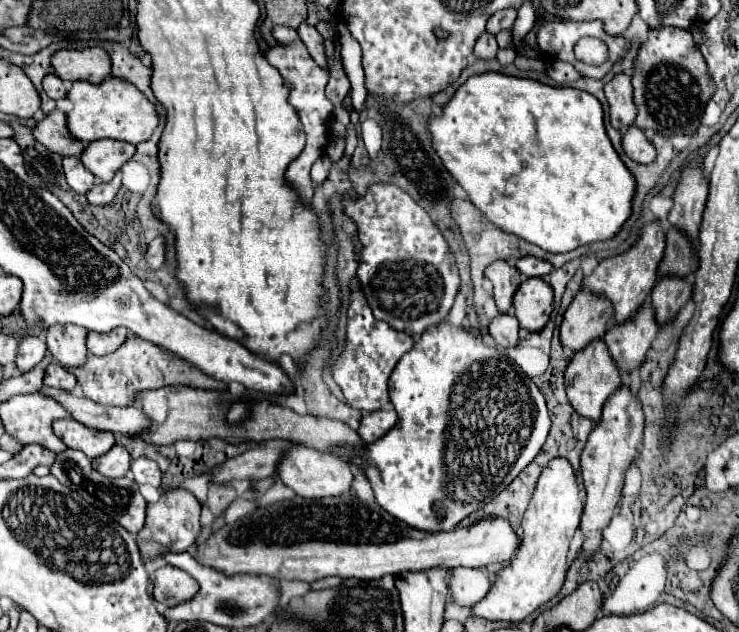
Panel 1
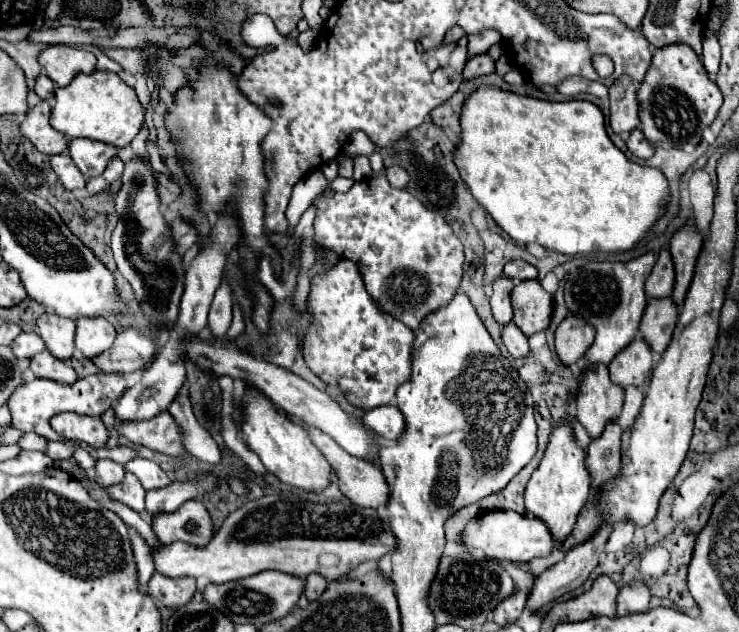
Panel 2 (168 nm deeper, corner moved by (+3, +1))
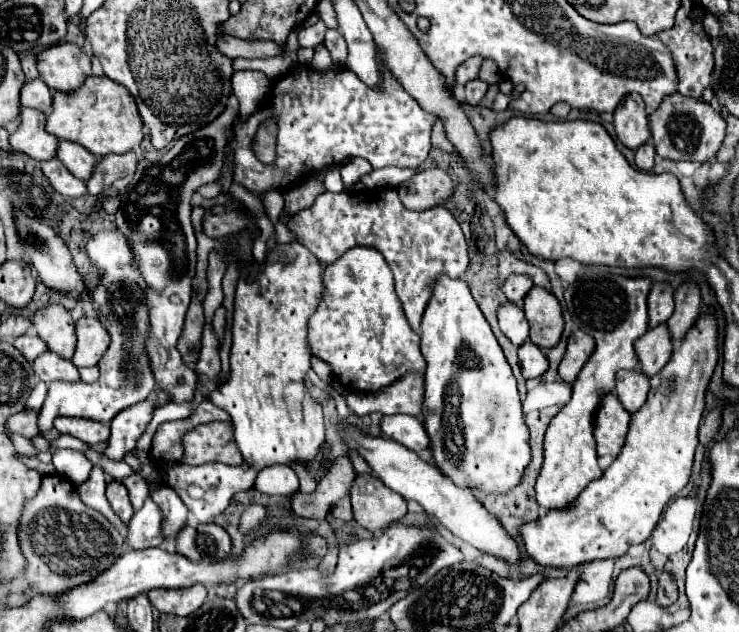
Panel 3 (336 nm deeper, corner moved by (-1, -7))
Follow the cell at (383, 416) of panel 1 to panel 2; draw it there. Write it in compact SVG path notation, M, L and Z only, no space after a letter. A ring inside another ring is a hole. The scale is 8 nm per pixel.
M380 406L380 408L372 408L362 416L362 424L372 430L376 436L380 436L382 440L396 442L400 432L404 430L404 416L396 406Z

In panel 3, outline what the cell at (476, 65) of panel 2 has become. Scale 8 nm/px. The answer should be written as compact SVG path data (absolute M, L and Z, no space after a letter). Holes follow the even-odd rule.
M478 78L472 80L472 82L468 82L466 84L466 102L468 104L480 104L480 100L486 94L486 90L488 90L488 84L482 82L482 80L478 80Z

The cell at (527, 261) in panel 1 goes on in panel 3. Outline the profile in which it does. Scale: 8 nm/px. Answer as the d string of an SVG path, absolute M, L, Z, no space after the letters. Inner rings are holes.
M510 276L510 278L504 282L502 292L504 292L504 296L506 296L512 304L522 306L522 300L524 300L524 296L530 292L532 286L534 286L534 284L532 284L532 280L528 280L528 276Z

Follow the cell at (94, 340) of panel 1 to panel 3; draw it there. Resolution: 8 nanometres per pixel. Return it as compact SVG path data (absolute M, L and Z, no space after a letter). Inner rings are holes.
M82 316L76 322L76 352L72 356L74 366L96 366L108 348L108 332L98 318Z

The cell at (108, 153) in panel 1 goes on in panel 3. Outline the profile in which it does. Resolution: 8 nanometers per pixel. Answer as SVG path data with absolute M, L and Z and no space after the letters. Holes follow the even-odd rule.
M60 140L56 158L80 180L88 180L94 164L96 164L94 154L90 154L86 148L78 146L76 142L66 142L66 140Z

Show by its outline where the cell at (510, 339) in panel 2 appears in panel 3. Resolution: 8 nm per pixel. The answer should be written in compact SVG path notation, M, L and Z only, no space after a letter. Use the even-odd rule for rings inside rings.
M524 342L520 346L520 368L522 368L522 374L528 378L540 378L546 374L548 370L548 358L544 356L544 352L534 344L534 342Z

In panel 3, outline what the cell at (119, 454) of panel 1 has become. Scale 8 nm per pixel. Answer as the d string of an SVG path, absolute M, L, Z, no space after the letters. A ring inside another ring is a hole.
M116 480L108 482L108 486L106 486L106 498L108 498L114 514L122 522L128 522L134 516L134 508L132 508L132 504L128 500L128 492L126 492L126 488L120 482L116 482Z

